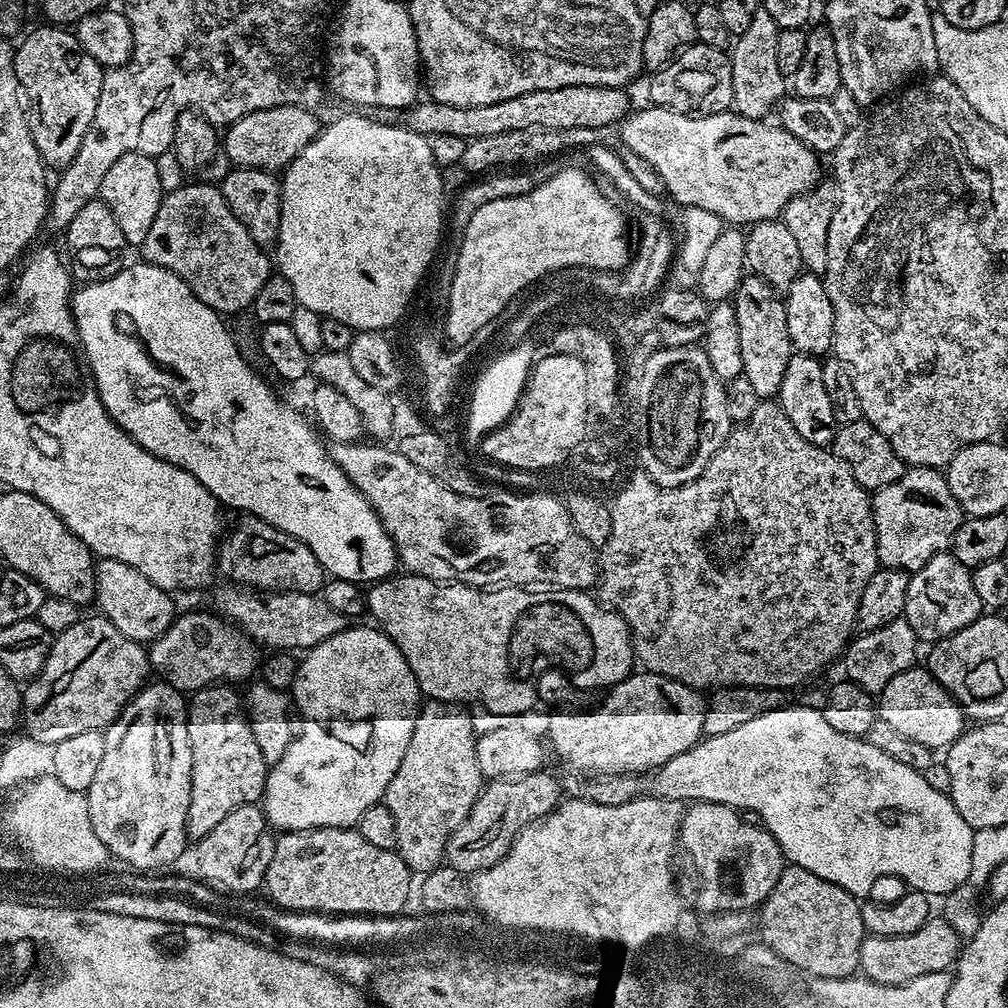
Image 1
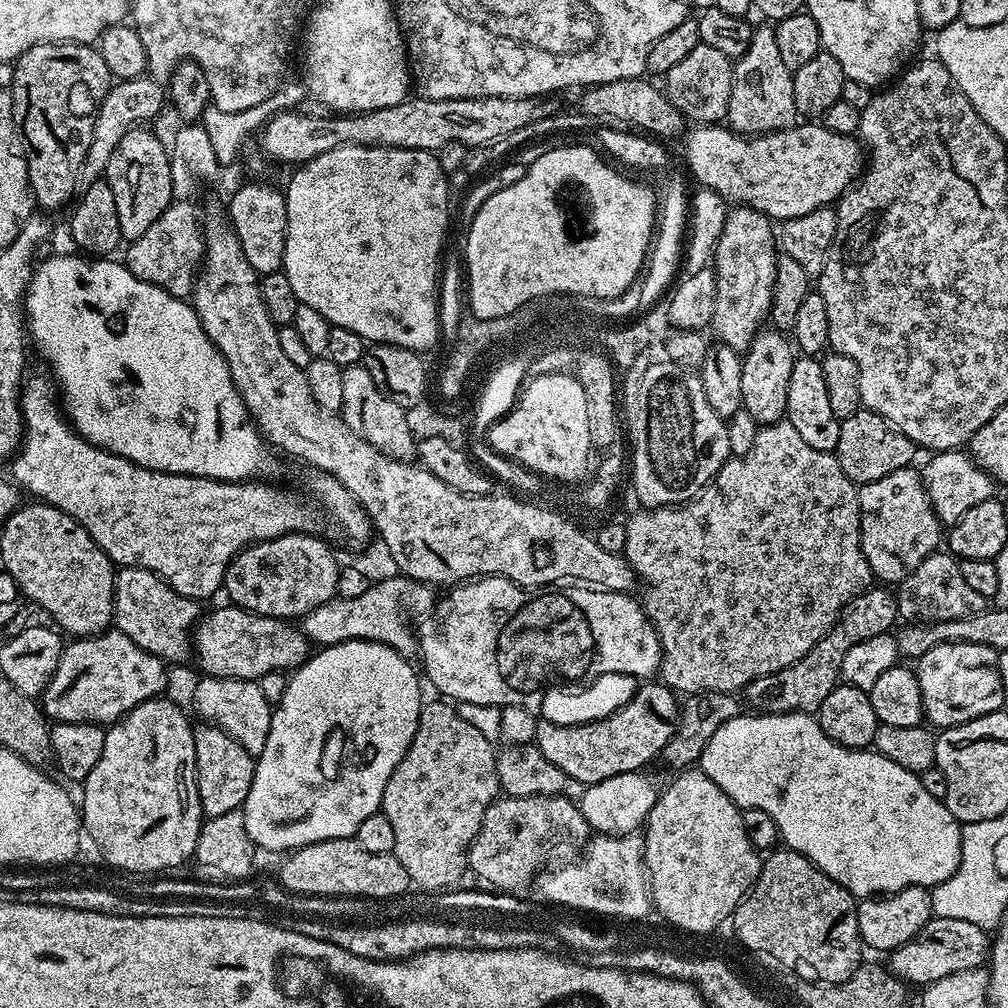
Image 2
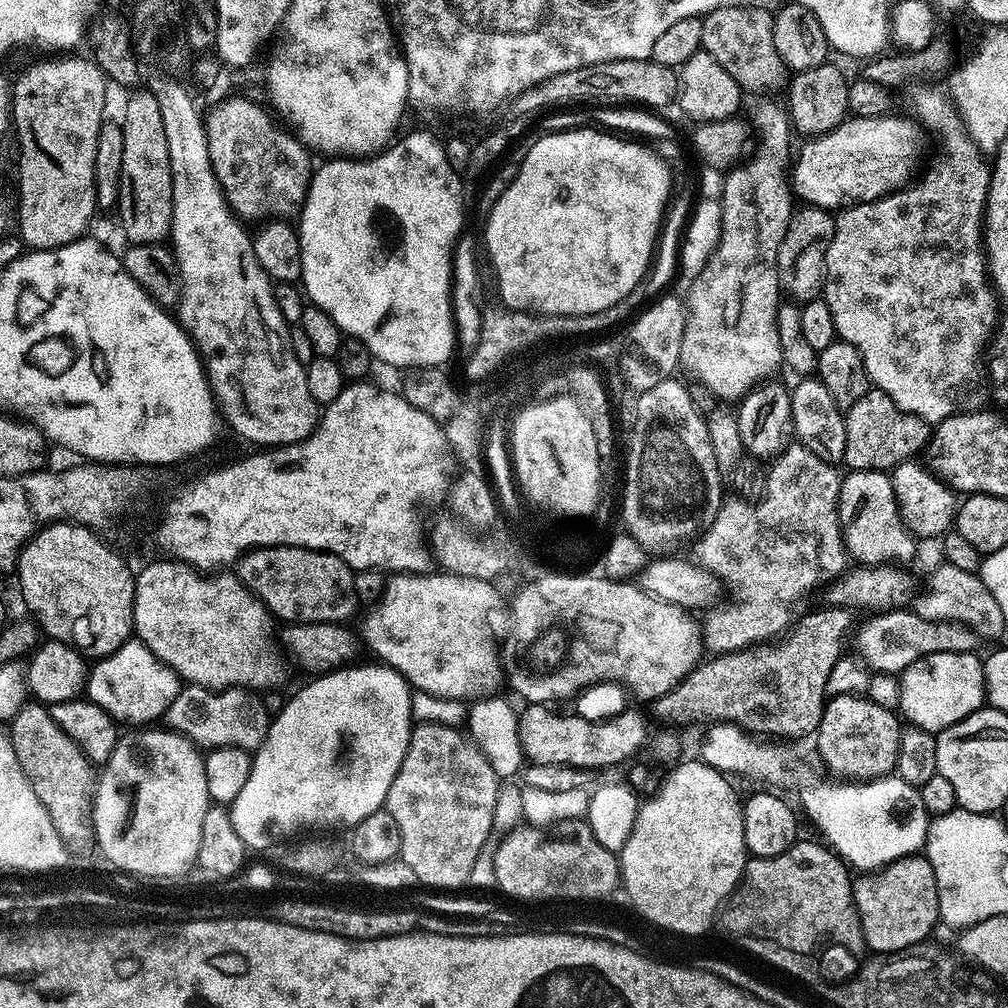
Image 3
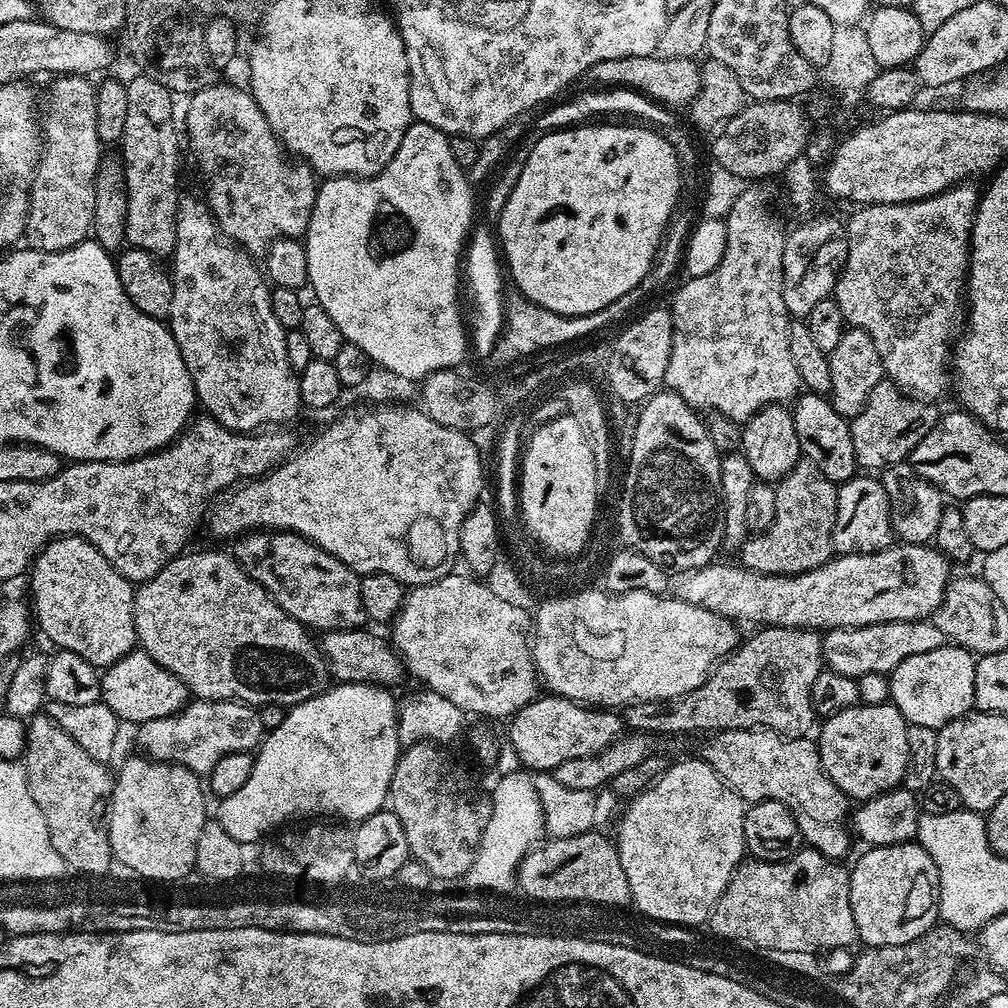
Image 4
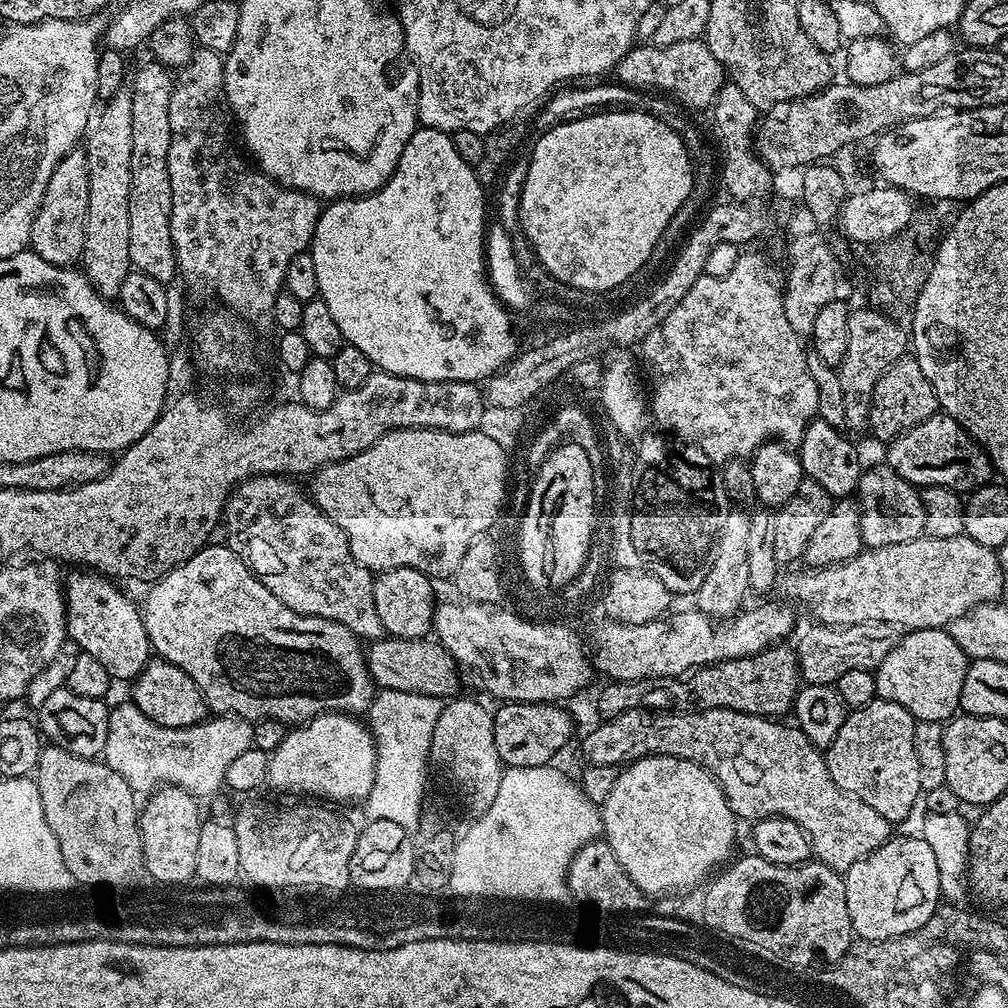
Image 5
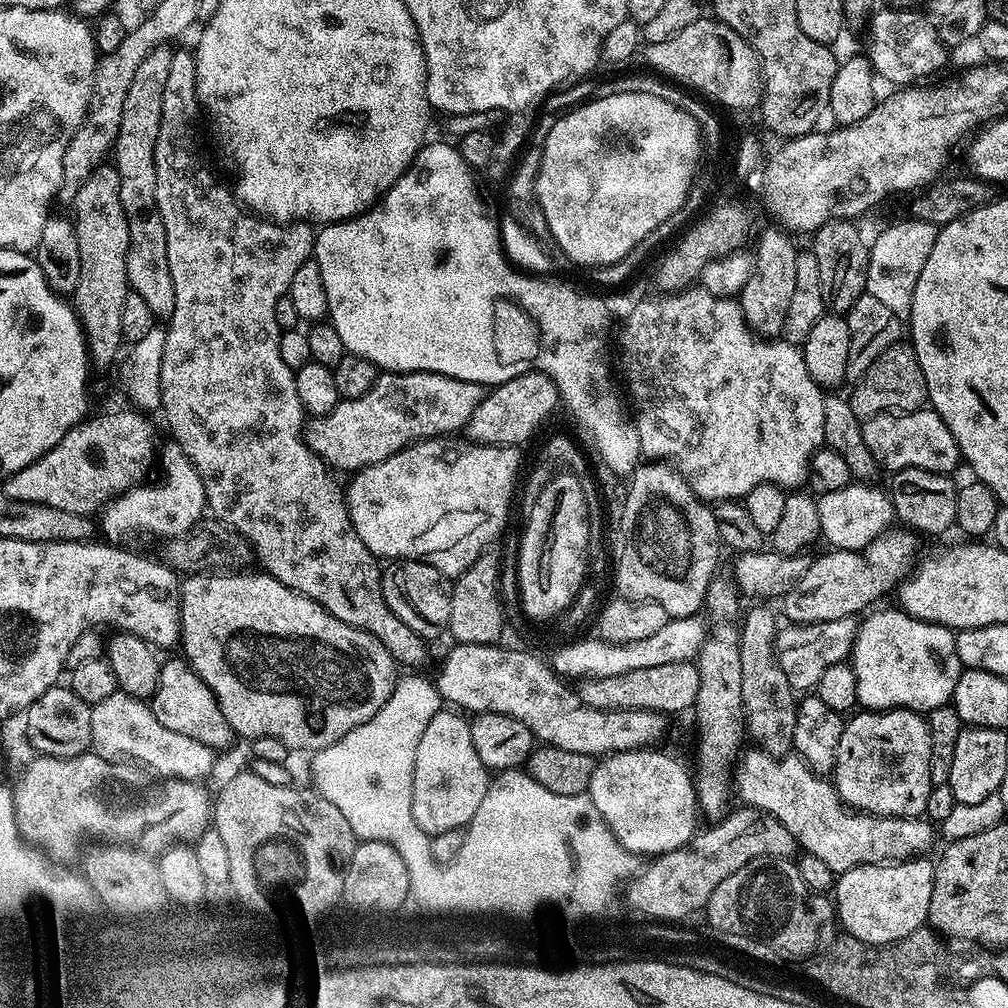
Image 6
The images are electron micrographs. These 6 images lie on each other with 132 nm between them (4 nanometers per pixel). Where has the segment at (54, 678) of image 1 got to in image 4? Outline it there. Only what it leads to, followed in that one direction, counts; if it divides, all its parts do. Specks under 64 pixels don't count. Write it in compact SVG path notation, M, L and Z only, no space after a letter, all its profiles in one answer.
M143 650L127 652L118 662L103 669L100 678L100 698L110 706L125 725L139 726L154 718L166 718L180 711L189 703L190 693L176 675L166 670L150 654Z

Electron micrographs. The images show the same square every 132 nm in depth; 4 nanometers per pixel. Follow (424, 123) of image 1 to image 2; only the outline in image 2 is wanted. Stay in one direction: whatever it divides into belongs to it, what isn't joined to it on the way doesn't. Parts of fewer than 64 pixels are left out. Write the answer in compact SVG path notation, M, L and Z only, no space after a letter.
M648 78L593 84L579 93L581 94L580 112L592 120L604 120L600 122L619 126L624 130L639 130L649 137L666 138L664 136L676 135L679 137L685 131L686 118L669 102L667 92L657 85L656 88L648 81Z

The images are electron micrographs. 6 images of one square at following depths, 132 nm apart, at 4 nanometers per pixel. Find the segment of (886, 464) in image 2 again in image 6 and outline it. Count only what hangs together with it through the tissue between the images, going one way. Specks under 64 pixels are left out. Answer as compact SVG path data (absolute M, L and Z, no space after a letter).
M901 342L890 346L866 370L866 374L855 385L850 395L850 403L854 414L861 418L877 416L883 412L899 414L915 412L925 407L928 399L926 378L922 374L922 366L918 366L918 354L913 350L911 343Z

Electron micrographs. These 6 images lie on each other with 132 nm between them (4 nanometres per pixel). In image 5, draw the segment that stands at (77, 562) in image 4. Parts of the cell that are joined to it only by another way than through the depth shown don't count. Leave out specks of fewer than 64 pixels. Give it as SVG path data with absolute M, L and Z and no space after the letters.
M76 570L64 584L64 622L67 639L74 641L81 652L98 658L113 681L135 681L153 655L152 643L146 634L141 609L123 592L115 588L109 577L95 570Z

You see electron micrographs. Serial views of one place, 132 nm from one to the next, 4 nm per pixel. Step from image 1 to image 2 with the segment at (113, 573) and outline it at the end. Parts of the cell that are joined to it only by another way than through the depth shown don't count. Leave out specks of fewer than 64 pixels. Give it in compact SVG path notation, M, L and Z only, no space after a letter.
M121 567L116 573L115 627L142 650L154 654L169 665L180 664L194 652L194 629L201 619L201 605L188 596L178 594L155 572L145 568Z

